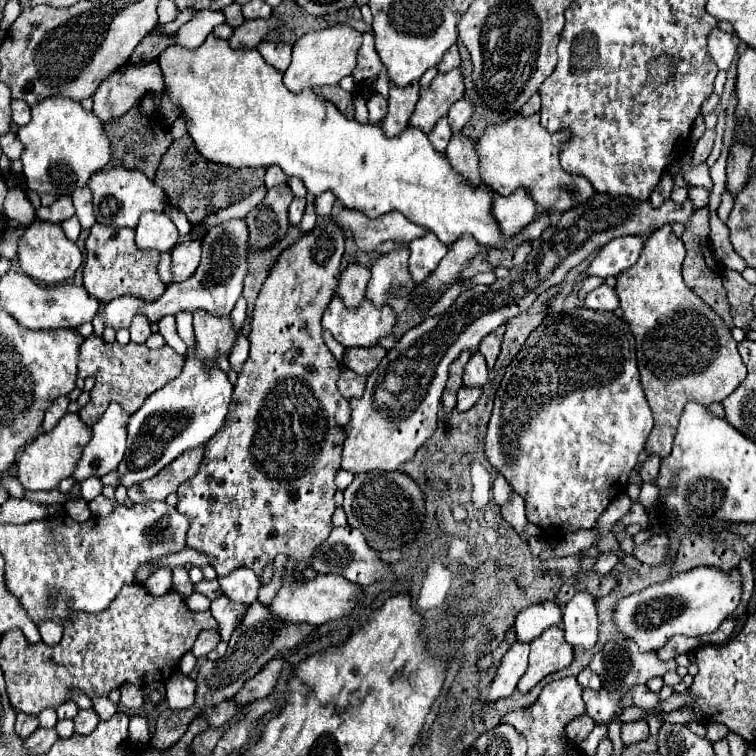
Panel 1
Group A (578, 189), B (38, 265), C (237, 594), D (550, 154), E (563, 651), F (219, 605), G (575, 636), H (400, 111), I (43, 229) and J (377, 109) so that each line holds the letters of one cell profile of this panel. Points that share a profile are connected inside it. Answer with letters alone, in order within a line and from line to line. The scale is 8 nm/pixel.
A D
B I
C
E
F
G
H
J

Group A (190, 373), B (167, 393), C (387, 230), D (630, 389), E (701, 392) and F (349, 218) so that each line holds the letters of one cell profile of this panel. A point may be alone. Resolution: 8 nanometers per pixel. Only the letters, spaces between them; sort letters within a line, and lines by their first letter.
A B
C F
D
E

